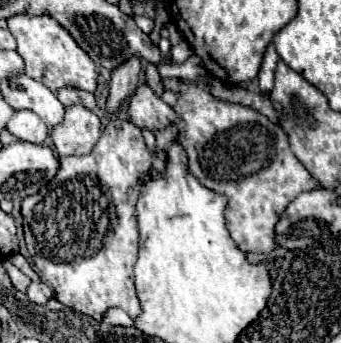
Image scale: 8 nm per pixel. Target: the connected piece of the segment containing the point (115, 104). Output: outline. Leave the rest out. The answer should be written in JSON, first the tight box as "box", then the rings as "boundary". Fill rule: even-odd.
{"box":[107,56,141,112],"boundary":[[[137,56],[117,66],[117,70],[111,70],[109,100],[107,100],[109,112],[117,112],[125,106],[125,100],[133,94],[133,90],[139,84],[139,74],[141,74],[141,60]]]}

